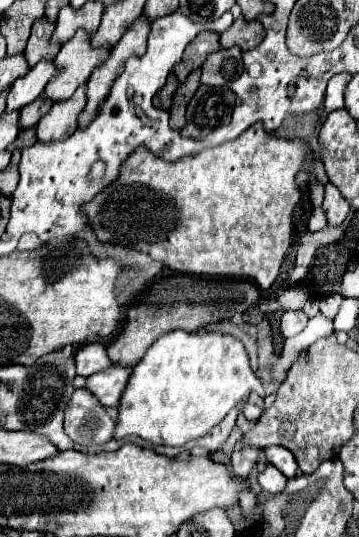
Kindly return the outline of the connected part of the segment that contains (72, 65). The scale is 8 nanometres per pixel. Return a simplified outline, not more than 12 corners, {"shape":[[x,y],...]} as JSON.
{"shape":[[77,31],[55,57],[59,71],[43,91],[69,99],[107,59]]}

